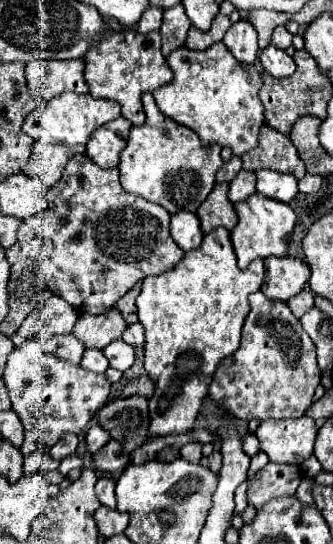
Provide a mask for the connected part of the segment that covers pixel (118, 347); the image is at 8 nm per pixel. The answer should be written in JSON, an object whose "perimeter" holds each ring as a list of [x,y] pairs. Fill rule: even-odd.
{"perimeter":[[[114,341],[104,349],[104,357],[110,361],[112,369],[118,369],[120,373],[128,371],[134,365],[134,349],[126,345],[124,341]]]}

